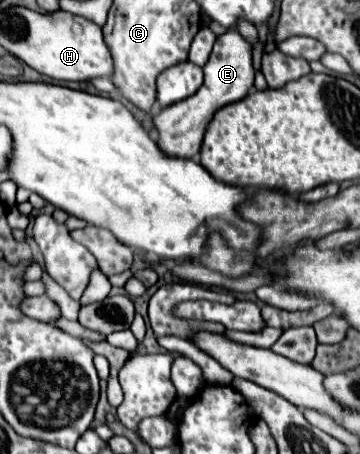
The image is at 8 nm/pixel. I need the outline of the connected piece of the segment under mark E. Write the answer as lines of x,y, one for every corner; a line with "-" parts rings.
228,29
224,35
216,39
212,55
204,65
204,85
184,101
170,105
168,109
160,109
158,115
152,117
154,129
158,133
160,151
168,157
186,157
192,159
202,145
204,131
212,119
212,115
234,101
240,101
248,95
254,83
254,67
252,67
252,45
236,31

